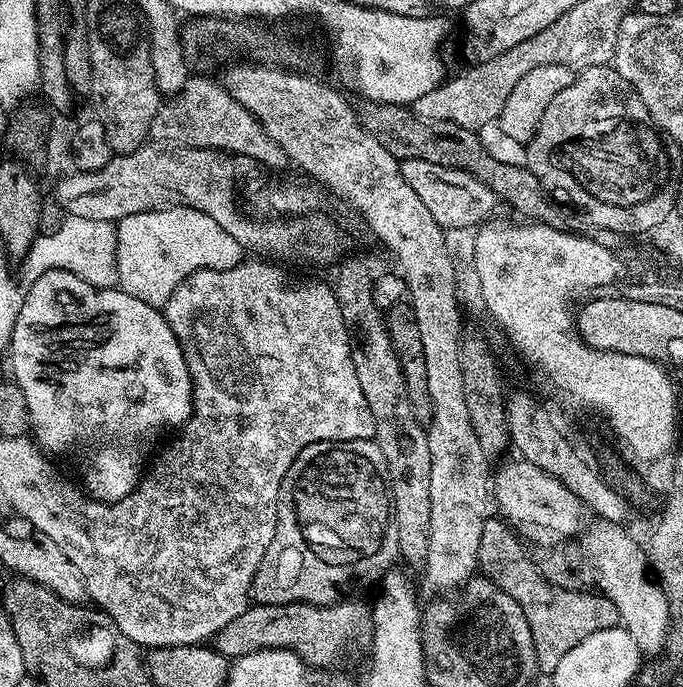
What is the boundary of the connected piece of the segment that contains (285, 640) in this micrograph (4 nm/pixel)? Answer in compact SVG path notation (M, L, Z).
M345 598L334 604L258 604L253 603L234 622L226 622L214 637L214 647L225 658L245 656L260 648L288 648L297 652L304 663L316 668L336 664L355 648L371 649L372 609L360 600Z

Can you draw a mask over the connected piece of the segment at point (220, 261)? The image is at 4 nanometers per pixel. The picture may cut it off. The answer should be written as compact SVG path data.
M169 206L155 208L152 212L139 212L122 218L115 225L116 230L116 283L121 292L134 298L142 298L150 306L163 309L164 304L174 294L174 290L192 272L200 268L226 270L238 266L245 259L245 249L241 248L210 214L202 214L202 210Z

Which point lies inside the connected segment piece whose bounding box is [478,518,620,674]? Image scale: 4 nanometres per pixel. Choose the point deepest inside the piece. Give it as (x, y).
(558, 618)

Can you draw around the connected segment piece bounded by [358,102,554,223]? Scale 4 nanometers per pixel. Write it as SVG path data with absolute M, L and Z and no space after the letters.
M365 103L359 109L358 119L365 130L374 134L386 150L398 161L406 159L421 159L438 163L440 166L457 168L477 176L504 203L510 204L518 213L528 220L539 223L551 223L554 202L549 194L544 192L541 183L526 166L507 165L497 162L482 146L479 135L473 129L454 126L453 124L438 124L425 122L417 118L411 107L403 104L373 104Z

